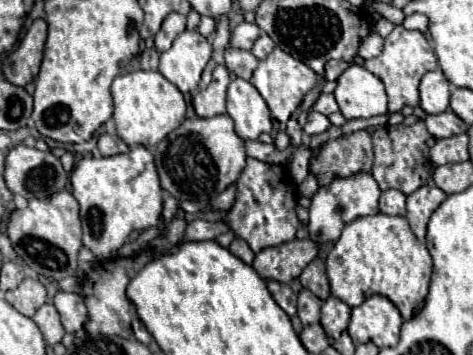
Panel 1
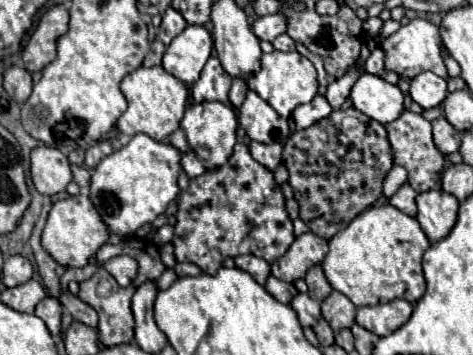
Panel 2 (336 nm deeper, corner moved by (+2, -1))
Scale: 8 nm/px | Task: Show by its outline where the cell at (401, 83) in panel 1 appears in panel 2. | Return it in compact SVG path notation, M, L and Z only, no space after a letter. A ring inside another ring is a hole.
M414 18L410 20L406 26L402 26L398 32L394 32L390 38L386 38L380 48L384 50L384 64L386 64L386 72L396 72L400 78L414 78L424 70L430 70L442 78L448 78L444 60L440 56L440 48L442 48L442 40L438 34L438 26L434 26L430 20L426 18Z

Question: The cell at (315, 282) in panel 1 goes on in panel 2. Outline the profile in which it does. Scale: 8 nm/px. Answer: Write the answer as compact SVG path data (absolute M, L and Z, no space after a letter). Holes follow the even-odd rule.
M312 266L306 274L306 284L308 284L308 294L314 298L314 300L324 300L330 292L332 292L332 286L330 282L326 280L324 276L324 270L322 266Z

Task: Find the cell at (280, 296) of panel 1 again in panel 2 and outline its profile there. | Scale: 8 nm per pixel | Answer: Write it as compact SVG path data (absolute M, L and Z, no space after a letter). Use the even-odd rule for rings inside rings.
M270 276L266 280L266 286L264 286L268 292L272 292L272 296L276 296L276 300L280 300L282 304L290 304L290 300L298 294L298 290L294 288L294 284L288 284L288 282L282 282L282 280L276 280L274 276Z

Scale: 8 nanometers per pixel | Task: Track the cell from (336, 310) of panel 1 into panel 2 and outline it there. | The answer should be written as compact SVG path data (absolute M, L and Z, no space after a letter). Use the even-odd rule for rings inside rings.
M332 292L324 302L322 302L322 316L328 320L334 332L340 332L342 328L350 328L356 318L356 306L340 292Z

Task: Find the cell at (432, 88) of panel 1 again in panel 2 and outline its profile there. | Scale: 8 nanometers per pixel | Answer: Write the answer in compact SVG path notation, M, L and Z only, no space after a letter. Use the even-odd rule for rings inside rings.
M422 72L414 80L410 80L410 96L424 110L436 108L446 98L446 80L436 76L434 72Z

